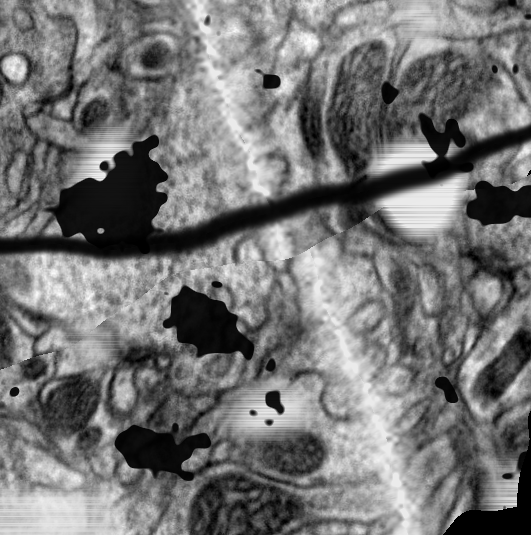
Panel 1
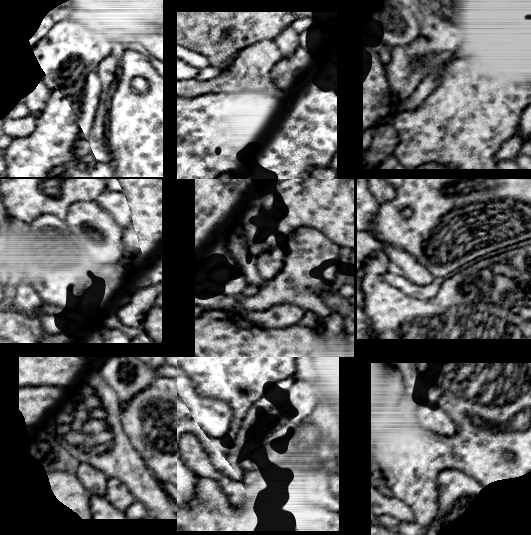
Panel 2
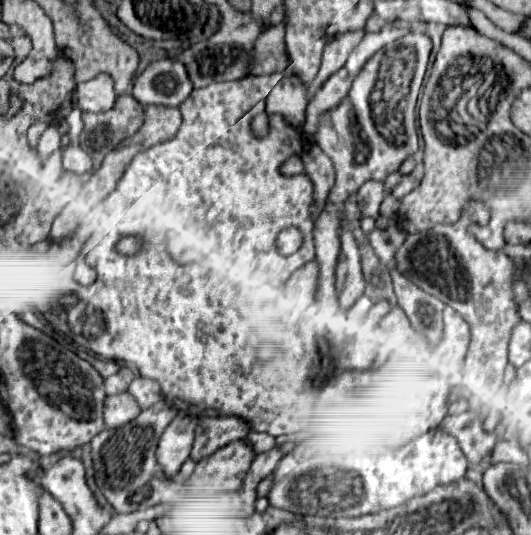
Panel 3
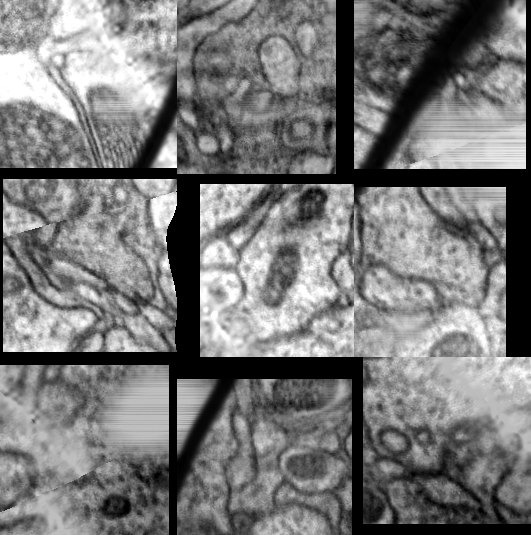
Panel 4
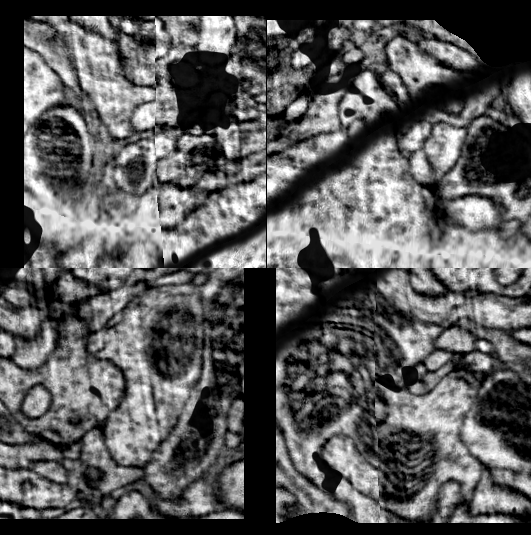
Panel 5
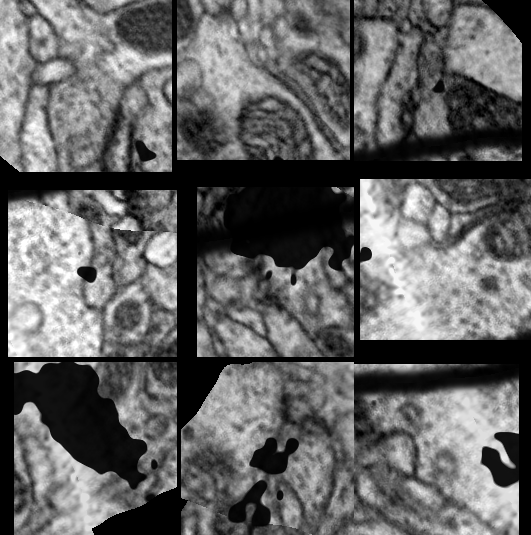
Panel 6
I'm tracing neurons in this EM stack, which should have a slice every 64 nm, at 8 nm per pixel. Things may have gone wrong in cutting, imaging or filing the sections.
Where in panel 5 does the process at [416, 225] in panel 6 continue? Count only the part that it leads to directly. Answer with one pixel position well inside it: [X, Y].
[423, 171]

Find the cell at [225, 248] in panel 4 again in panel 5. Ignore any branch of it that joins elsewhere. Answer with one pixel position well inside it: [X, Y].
[414, 139]

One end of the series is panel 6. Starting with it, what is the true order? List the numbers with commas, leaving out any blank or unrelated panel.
6, 3, 5, 1, 2, 4

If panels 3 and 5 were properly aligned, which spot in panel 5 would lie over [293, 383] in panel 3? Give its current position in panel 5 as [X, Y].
[72, 268]

